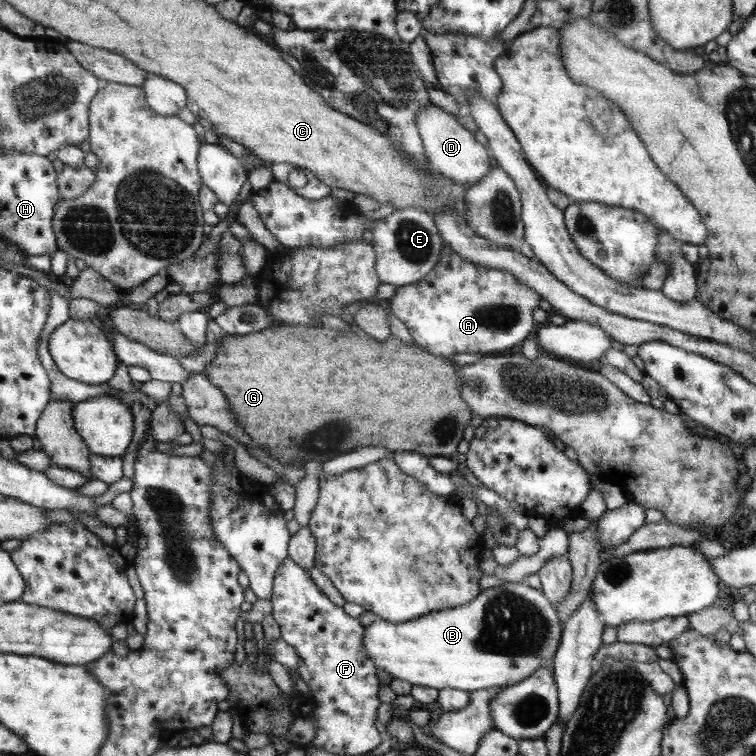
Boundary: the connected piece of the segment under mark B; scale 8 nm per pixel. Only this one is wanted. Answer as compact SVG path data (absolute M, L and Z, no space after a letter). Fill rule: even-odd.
M504 581L504 583L500 583L498 586L484 589L478 597L474 598L466 606L456 606L456 608L426 614L425 617L416 618L410 622L390 623L378 619L373 624L370 624L370 626L366 626L365 637L362 638L362 641L364 641L364 649L366 649L369 657L373 659L374 665L378 668L383 668L394 679L408 681L411 685L429 686L436 690L456 689L470 693L474 692L474 690L492 688L492 686L507 686L522 682L525 678L530 677L530 674L545 667L546 660L553 659L554 654L557 653L557 649L560 648L562 633L564 632L564 627L561 625L562 620L560 619L560 615L542 591L526 585L525 582L513 583Z

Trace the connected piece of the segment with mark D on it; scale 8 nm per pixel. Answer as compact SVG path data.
M430 101L428 107L420 107L417 116L418 130L425 142L425 154L429 158L433 169L461 184L466 189L478 183L490 172L490 156L488 150L476 141L475 134L461 126L452 113Z

